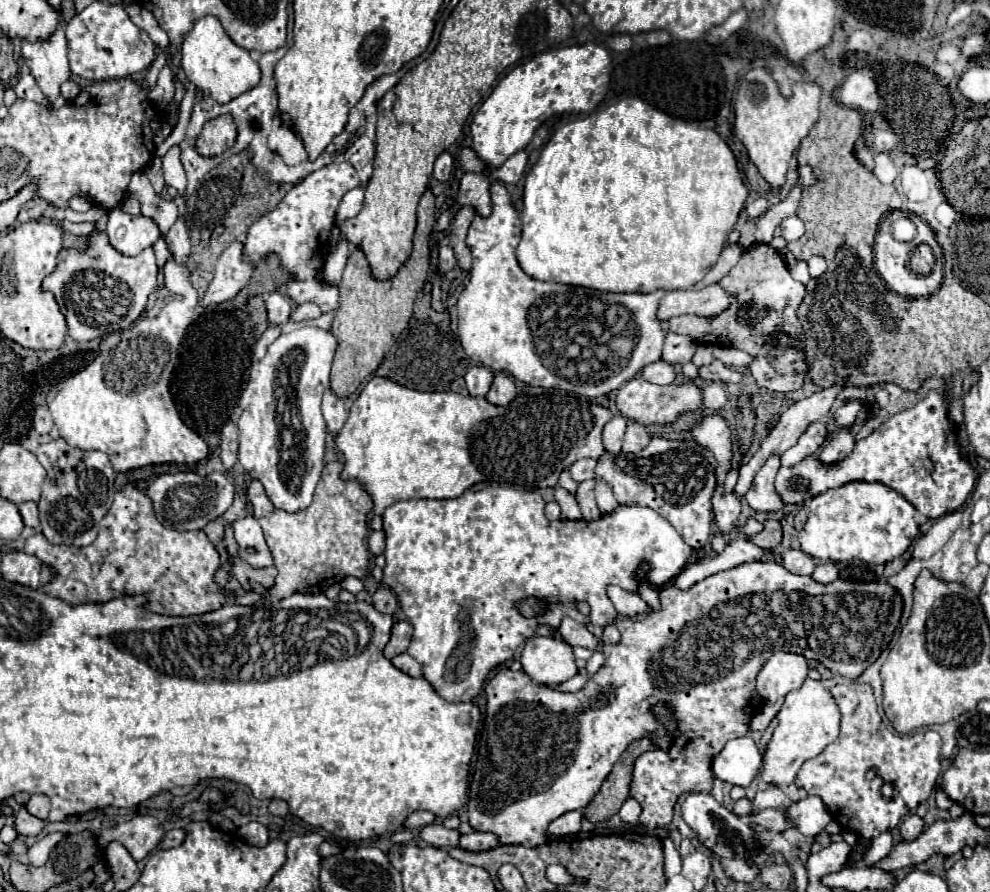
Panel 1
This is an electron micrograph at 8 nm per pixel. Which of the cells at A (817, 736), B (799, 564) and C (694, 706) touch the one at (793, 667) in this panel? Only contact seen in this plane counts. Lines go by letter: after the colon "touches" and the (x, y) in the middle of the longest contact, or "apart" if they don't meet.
A: touches (796, 688)
B: apart
C: touches (768, 660)

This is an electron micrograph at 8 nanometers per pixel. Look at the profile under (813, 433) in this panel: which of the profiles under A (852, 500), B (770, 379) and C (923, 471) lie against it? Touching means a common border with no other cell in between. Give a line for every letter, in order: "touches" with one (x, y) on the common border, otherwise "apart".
A: apart
B: apart
C: touches (796, 463)

